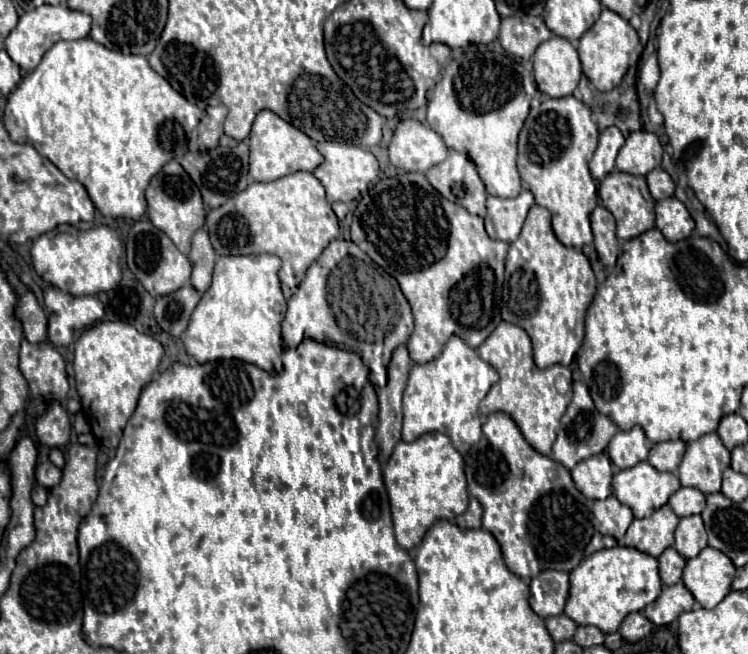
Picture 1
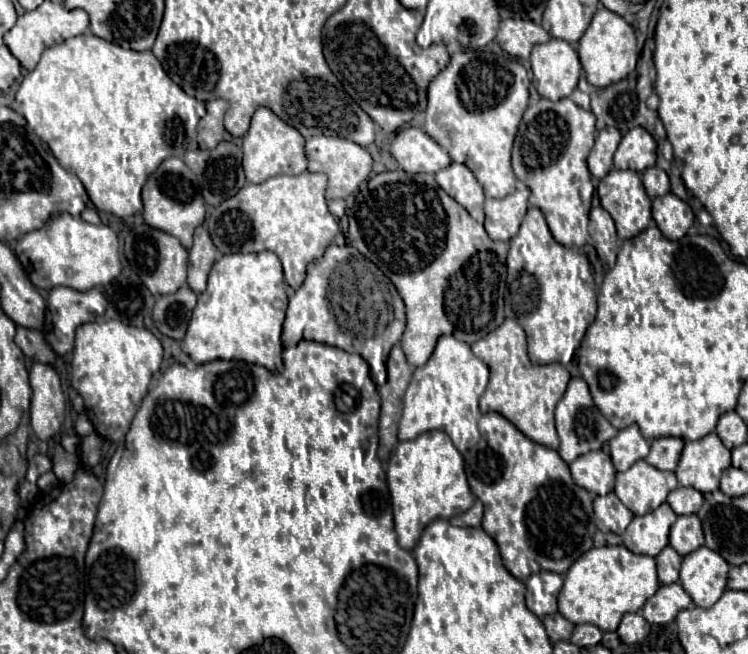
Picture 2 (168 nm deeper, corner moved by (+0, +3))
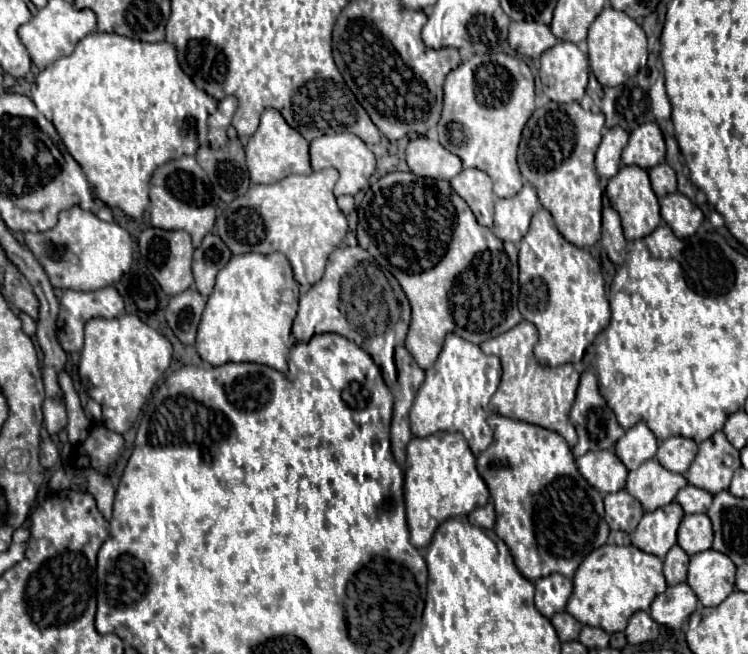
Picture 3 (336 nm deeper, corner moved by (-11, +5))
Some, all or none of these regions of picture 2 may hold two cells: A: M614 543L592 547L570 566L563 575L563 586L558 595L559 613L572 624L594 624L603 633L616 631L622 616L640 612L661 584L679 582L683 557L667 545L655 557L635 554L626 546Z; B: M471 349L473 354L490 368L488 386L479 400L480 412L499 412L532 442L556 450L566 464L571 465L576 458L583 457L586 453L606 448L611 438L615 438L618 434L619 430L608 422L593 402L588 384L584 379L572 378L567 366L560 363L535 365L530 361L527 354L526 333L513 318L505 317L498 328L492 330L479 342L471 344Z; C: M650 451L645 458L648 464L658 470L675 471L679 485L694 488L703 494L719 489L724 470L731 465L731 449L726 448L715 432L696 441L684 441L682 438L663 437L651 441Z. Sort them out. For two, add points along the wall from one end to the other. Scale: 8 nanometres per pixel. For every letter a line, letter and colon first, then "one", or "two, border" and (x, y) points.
A: two, border (655, 557), (656, 574), (661, 583)
B: two, border (571, 377), (563, 396), (554, 408), (554, 427), (559, 442), (557, 450)
C: two, border (685, 441), (679, 456), (675, 471)

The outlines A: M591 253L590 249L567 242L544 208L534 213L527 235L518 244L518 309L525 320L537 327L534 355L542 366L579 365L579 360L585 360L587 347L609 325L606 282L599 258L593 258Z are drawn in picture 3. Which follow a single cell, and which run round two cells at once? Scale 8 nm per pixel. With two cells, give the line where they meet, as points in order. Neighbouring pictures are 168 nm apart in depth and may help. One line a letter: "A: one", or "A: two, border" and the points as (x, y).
A: one

